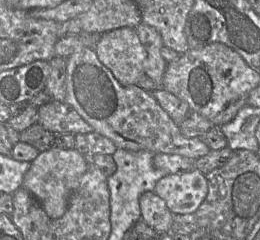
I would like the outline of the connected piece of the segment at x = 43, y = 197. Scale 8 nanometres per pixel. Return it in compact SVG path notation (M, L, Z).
M53 147L48 151L40 152L38 157L31 162L31 166L24 176L22 187L36 198L50 218L58 219L66 213L69 198L78 187L80 178L85 174L87 168L87 158L77 150Z

